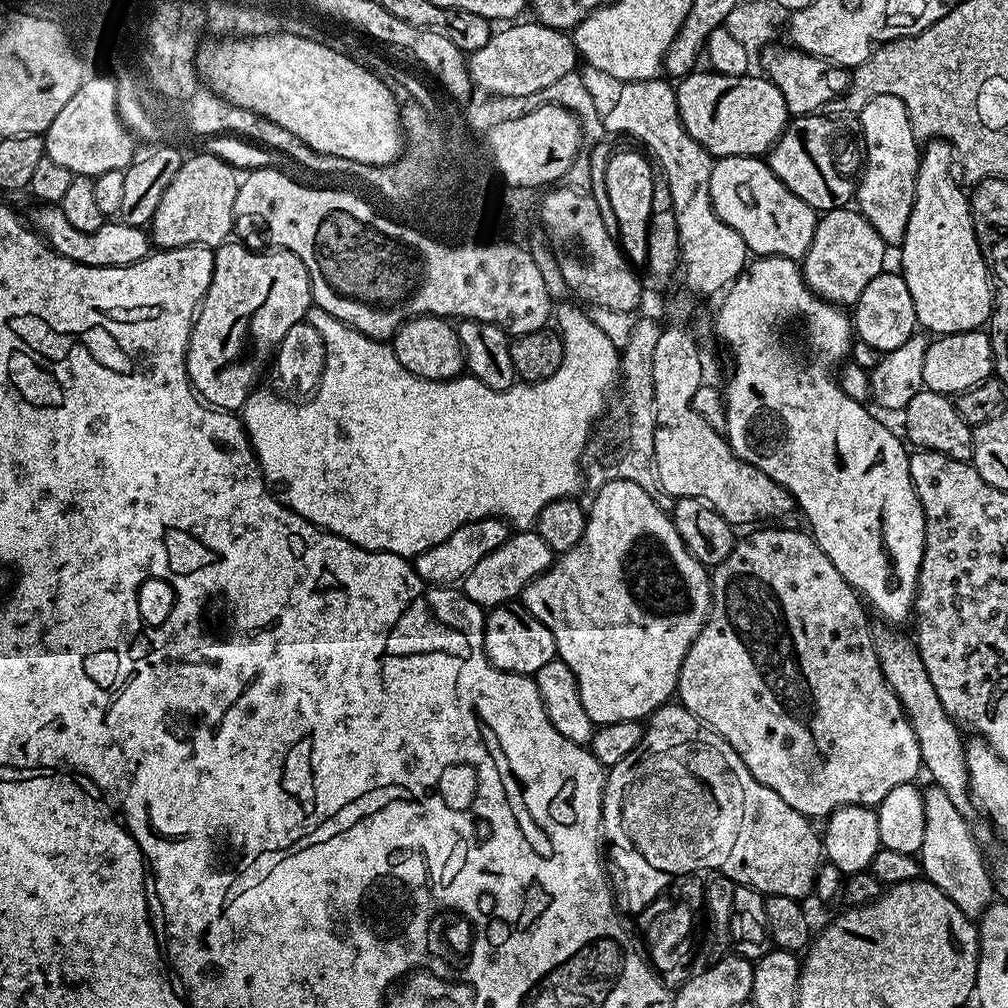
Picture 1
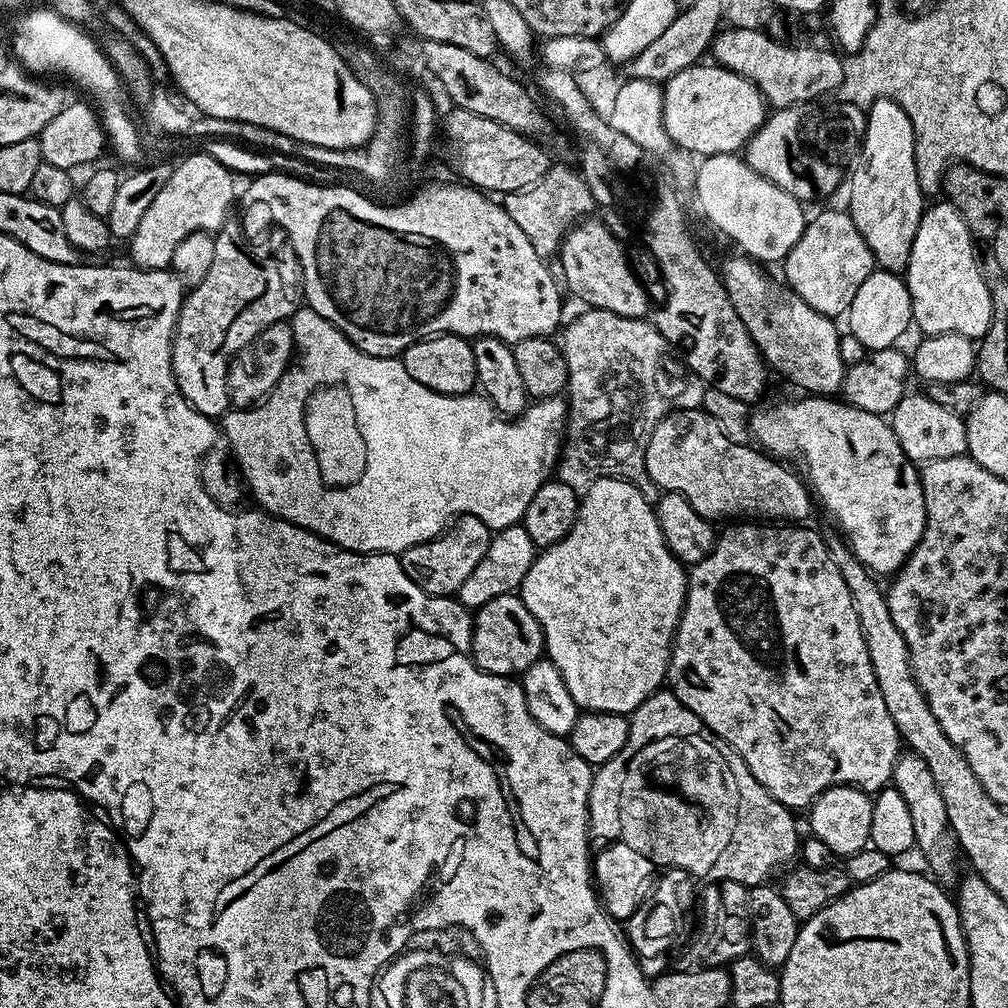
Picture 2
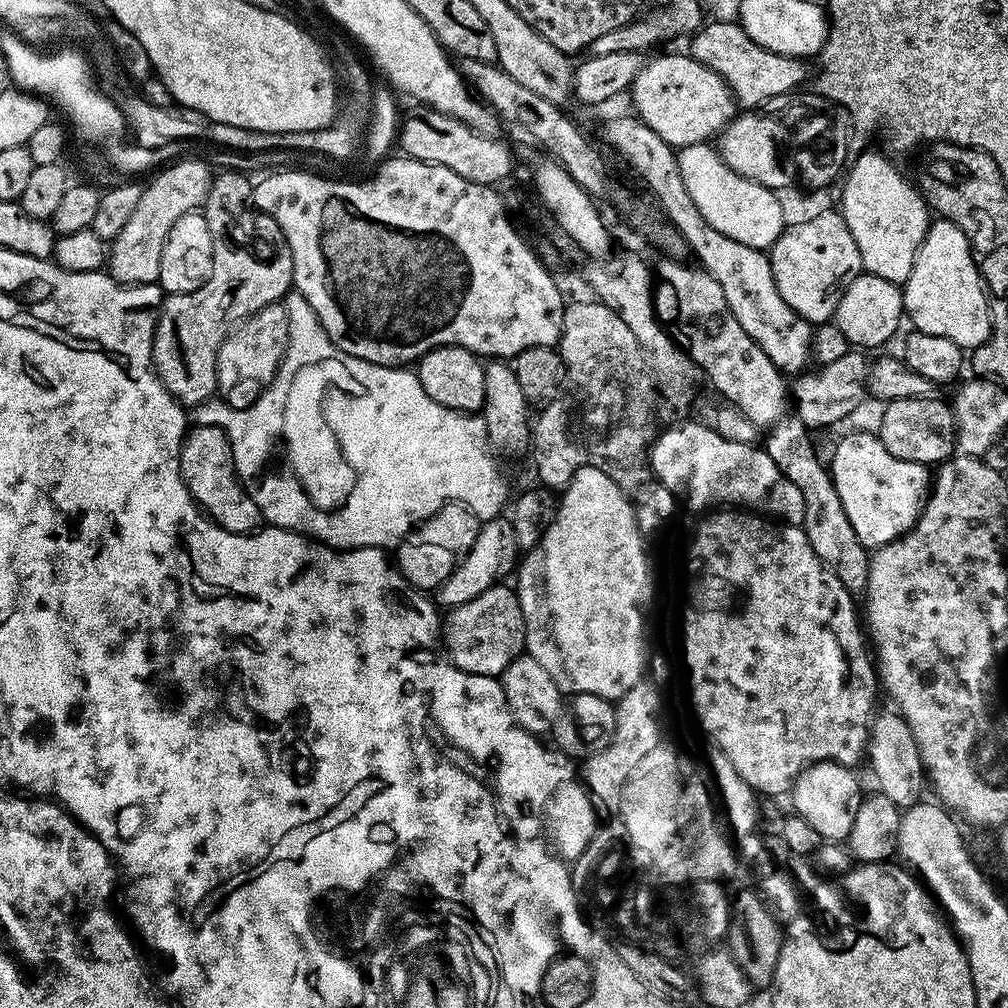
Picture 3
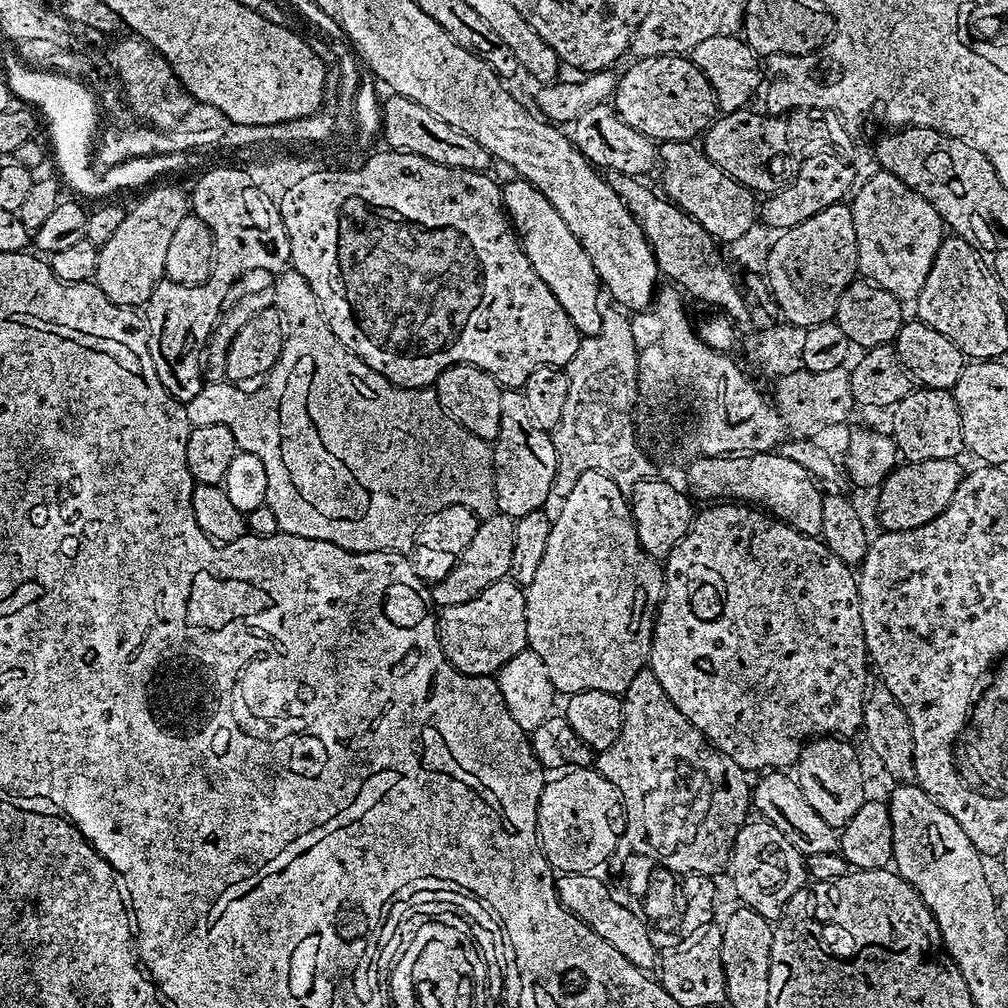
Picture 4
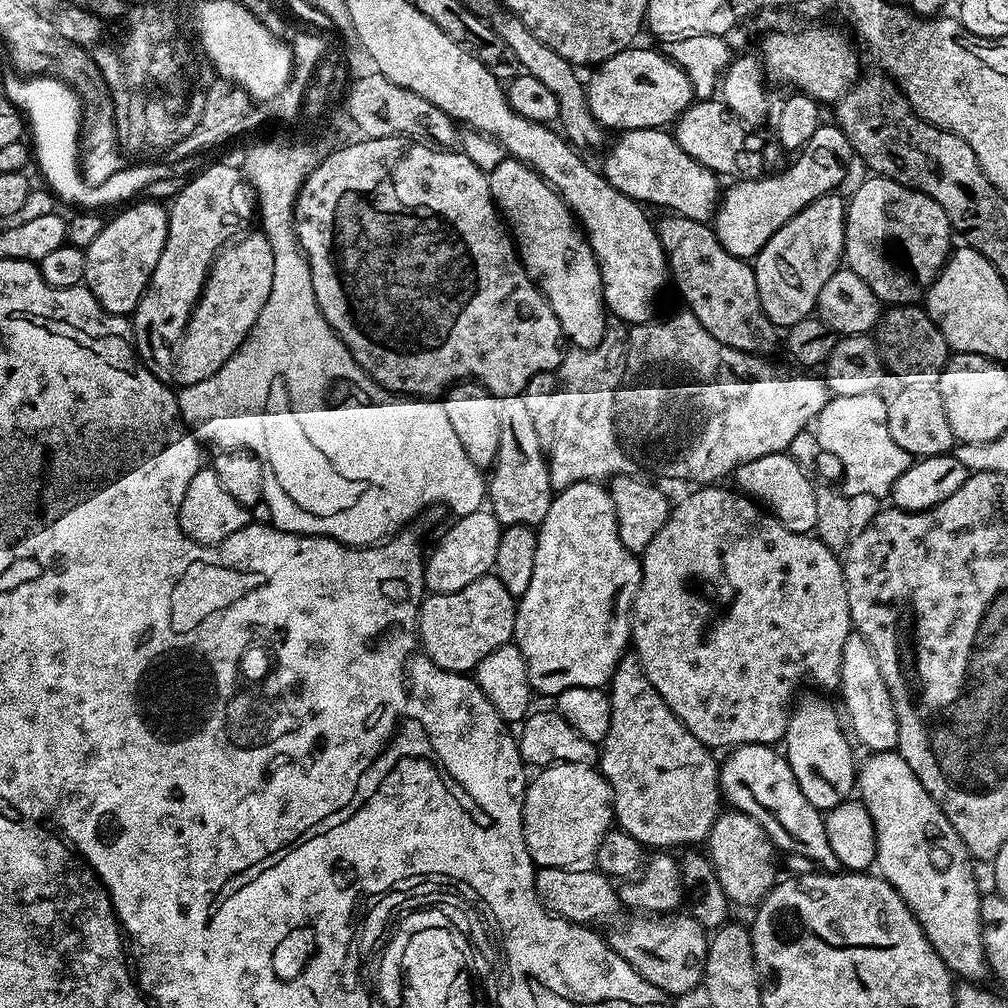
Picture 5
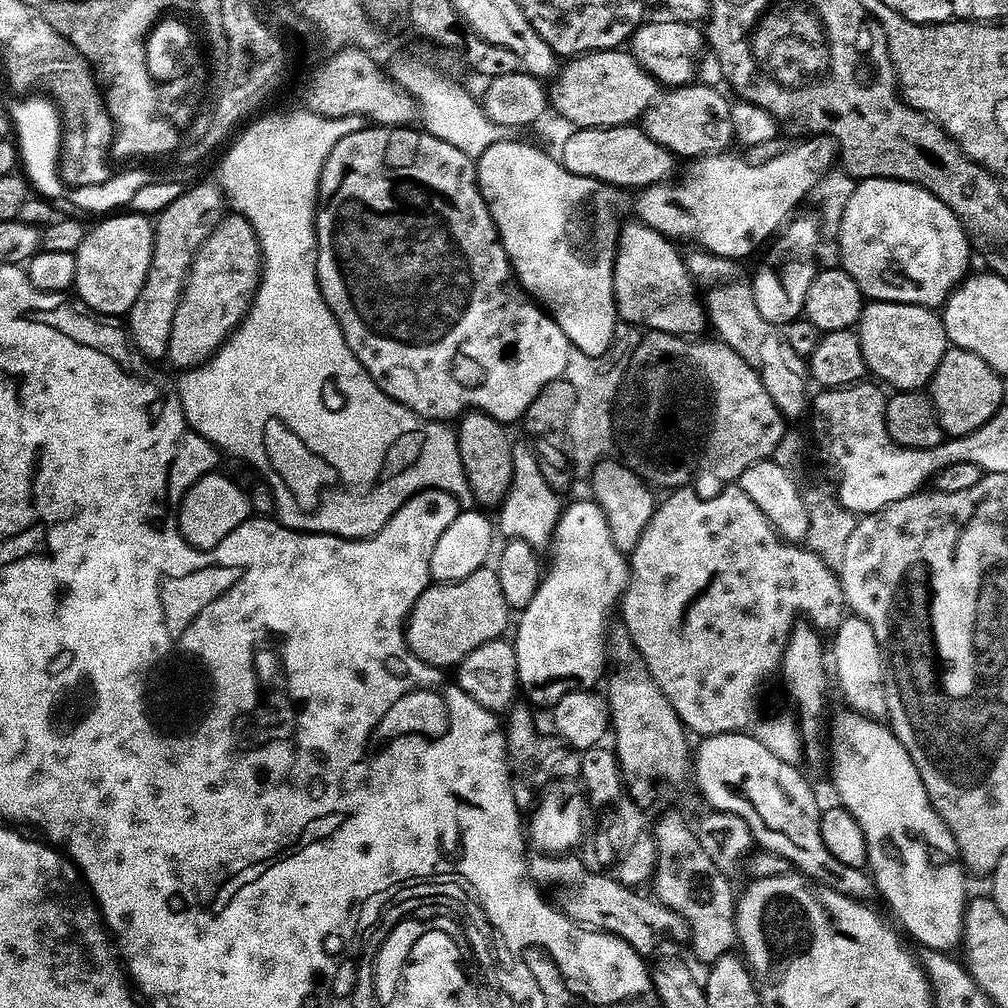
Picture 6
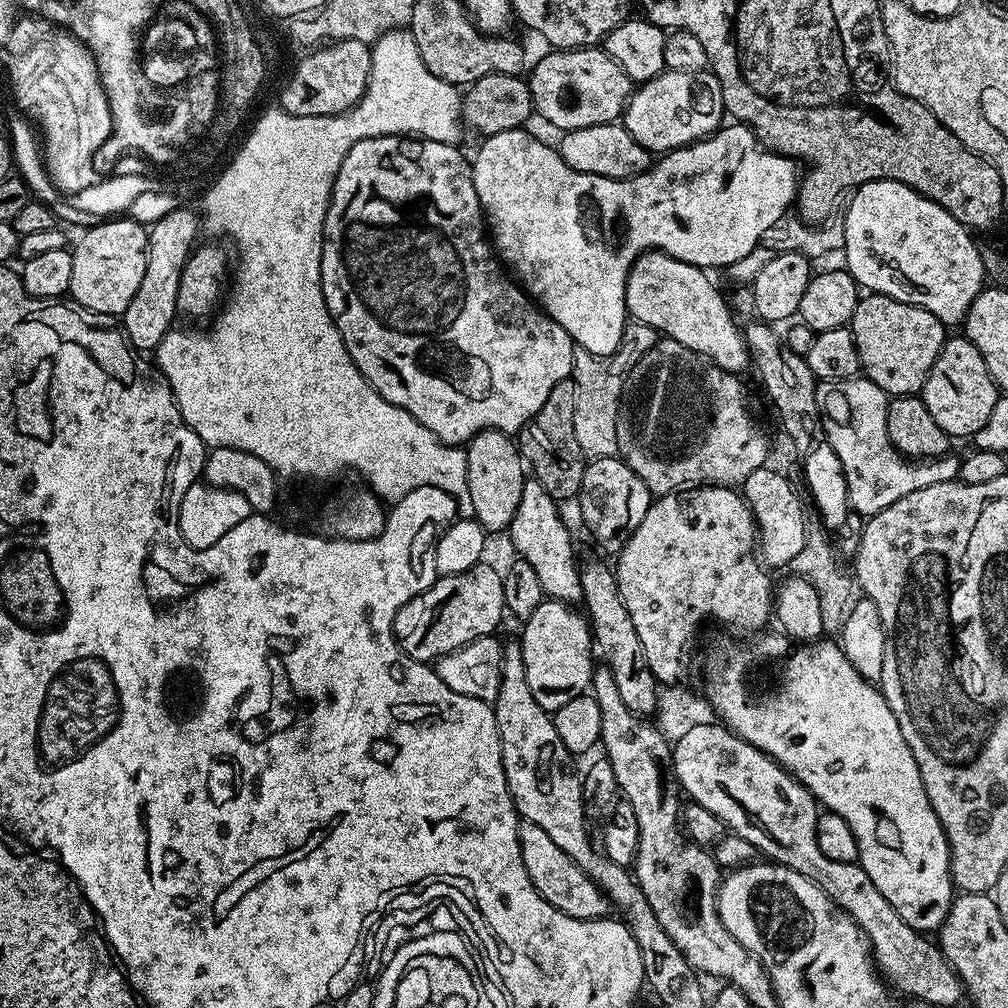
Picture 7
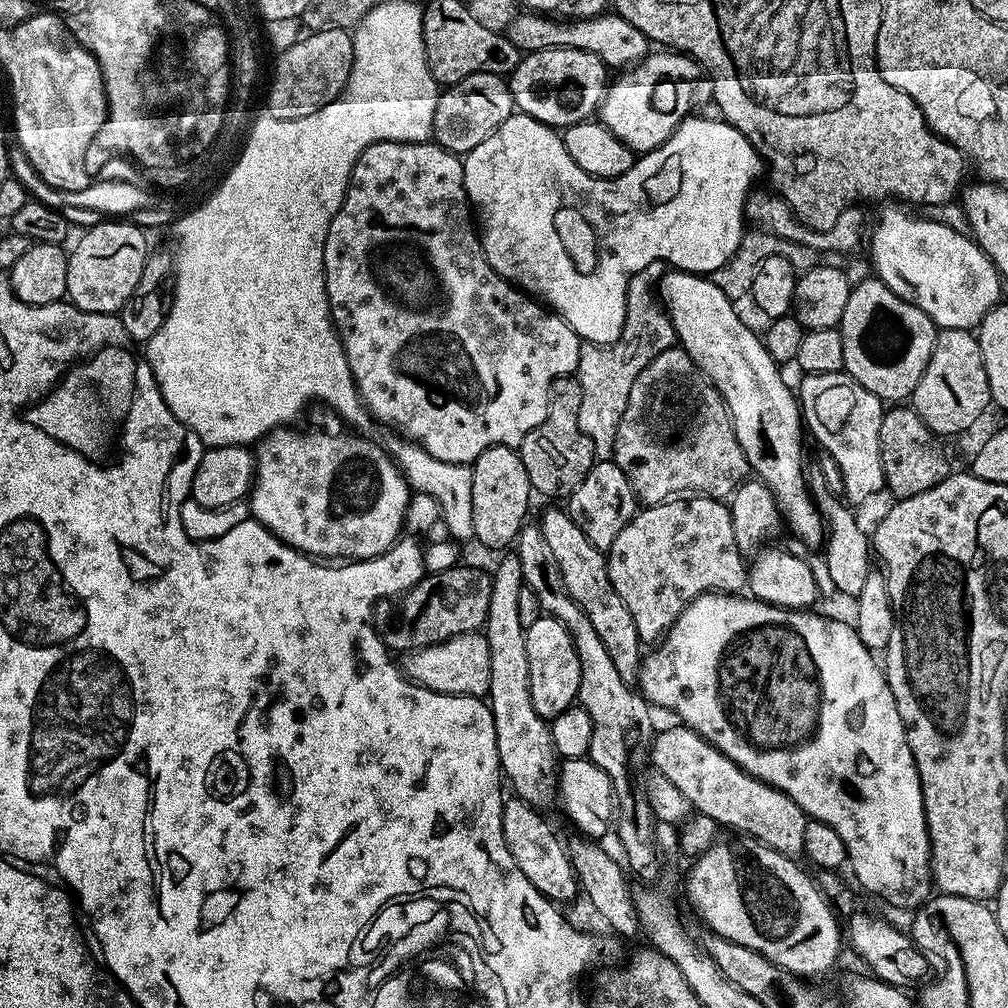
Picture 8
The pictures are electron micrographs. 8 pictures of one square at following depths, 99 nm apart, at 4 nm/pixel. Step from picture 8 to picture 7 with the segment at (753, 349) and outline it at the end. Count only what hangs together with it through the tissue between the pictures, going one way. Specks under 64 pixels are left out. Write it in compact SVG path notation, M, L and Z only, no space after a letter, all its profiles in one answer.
M655 250L646 252L635 260L632 269L628 272L624 295L628 316L635 323L648 324L656 333L663 334L669 340L682 342L682 346L694 350L699 356L705 356L722 370L743 373L743 368L747 369L750 364L748 346L744 343L744 333L739 327L736 329L736 324L732 321L734 312L729 301L720 297L719 290L712 285L712 280L708 276L711 275L705 269L676 260L664 252Z

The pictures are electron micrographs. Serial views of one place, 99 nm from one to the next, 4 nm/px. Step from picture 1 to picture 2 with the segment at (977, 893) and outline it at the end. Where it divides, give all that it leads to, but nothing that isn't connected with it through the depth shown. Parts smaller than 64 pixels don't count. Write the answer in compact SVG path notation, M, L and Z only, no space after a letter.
M911 750L901 751L892 771L891 783L898 790L898 794L902 794L906 806L910 809L910 818L914 822L915 847L918 852L920 848L921 854L924 855L924 860L928 863L929 868L927 871L941 881L950 879L952 863L955 862L956 856L958 858L958 845L952 828L948 824L941 791L938 790L937 783L934 782L934 777L930 774L930 767L926 766L926 762L918 753Z

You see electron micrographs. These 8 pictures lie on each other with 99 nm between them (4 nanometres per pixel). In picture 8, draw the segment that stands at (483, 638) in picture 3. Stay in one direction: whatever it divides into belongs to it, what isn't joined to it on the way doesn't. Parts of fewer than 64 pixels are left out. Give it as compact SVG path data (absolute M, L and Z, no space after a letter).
M457 566L425 575L409 592L399 597L400 609L388 632L383 633L384 643L393 653L407 654L449 640L463 632L483 629L490 610L491 593L492 577L480 568Z

